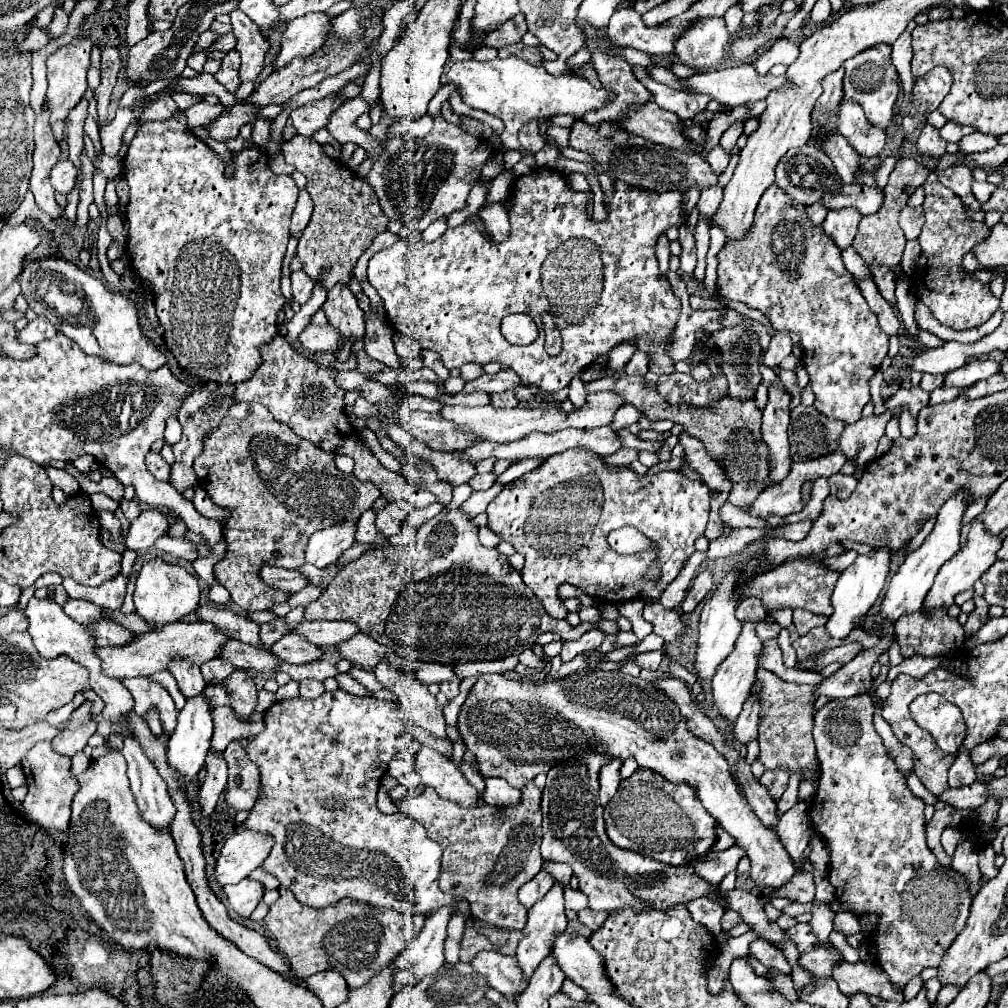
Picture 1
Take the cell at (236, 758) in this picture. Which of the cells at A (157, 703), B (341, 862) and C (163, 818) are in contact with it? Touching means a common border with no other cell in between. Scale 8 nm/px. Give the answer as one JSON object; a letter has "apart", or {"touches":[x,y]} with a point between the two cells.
{"A":"apart","B":{"touches":[257,770]},"C":"apart"}

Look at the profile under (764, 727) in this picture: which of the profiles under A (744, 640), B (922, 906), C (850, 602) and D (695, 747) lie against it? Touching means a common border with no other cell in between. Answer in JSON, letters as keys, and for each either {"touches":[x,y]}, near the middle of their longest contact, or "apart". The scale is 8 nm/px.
{"A":{"touches":[755,675]},"B":{"touches":[815,747]},"C":"apart","D":"apart"}

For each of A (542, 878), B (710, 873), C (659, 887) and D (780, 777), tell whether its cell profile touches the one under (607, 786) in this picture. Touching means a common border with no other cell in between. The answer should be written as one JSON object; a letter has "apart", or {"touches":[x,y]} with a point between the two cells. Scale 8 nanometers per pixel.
{"A":"apart","B":"apart","C":{"touches":[599,782]},"D":"apart"}

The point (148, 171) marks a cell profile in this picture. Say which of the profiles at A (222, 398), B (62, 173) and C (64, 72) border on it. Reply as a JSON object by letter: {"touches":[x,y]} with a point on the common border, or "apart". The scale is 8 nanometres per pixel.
{"A":{"touches":[218,383]},"B":"apart","C":"apart"}

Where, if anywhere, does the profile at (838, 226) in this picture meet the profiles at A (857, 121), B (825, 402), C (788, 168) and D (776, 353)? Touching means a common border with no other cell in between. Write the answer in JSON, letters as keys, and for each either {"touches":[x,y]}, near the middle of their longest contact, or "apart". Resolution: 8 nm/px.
{"A":"apart","B":{"touches":[830,238]},"C":{"touches":[847,208]},"D":"apart"}

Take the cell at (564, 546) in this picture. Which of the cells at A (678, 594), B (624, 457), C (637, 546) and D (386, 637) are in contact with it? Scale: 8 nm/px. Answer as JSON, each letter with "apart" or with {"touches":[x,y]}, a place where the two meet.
{"A":{"touches":[669,583]},"B":{"touches":[613,465]},"C":{"touches":[635,553]},"D":{"touches":[538,600]}}

